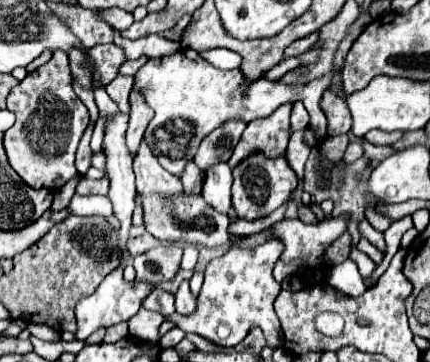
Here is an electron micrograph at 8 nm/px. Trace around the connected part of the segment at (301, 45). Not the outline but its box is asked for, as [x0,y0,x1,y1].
[284,32,318,56]

